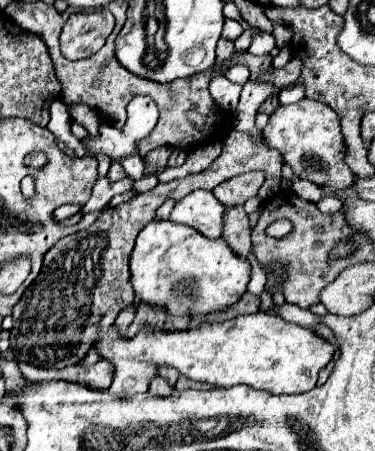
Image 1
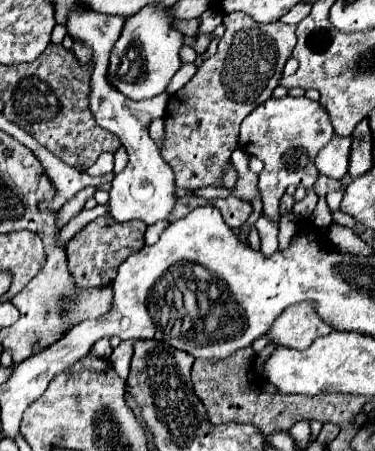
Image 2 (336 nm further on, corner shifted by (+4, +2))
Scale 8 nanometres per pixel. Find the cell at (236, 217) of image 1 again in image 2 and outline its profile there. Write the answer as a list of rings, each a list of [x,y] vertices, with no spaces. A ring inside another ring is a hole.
[[[228,14],[224,16],[226,32],[218,42],[218,52],[208,56],[200,66],[192,80],[170,96],[166,114],[164,114],[164,144],[160,154],[164,162],[172,168],[174,180],[178,188],[190,190],[190,186],[218,186],[220,174],[224,166],[228,166],[232,152],[238,148],[238,128],[240,122],[252,112],[256,106],[266,102],[272,96],[272,90],[278,86],[282,78],[282,68],[290,58],[296,44],[296,26],[274,22],[274,24],[258,24],[246,14]]]

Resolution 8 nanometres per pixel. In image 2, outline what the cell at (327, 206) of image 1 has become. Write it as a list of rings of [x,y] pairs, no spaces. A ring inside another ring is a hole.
[[[326,198],[318,200],[318,206],[316,206],[314,214],[312,214],[312,224],[316,228],[320,228],[320,230],[324,230],[324,228],[328,228],[332,224],[332,212],[330,212],[330,208],[326,204]]]

